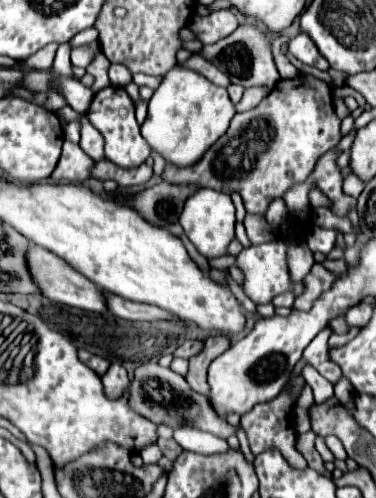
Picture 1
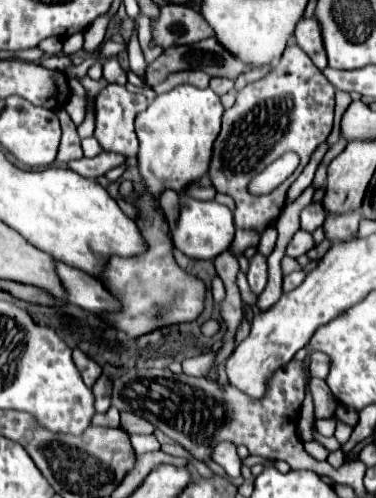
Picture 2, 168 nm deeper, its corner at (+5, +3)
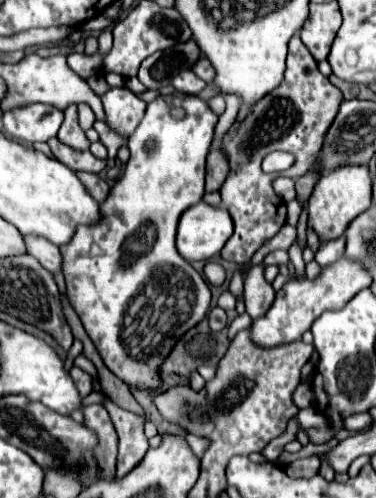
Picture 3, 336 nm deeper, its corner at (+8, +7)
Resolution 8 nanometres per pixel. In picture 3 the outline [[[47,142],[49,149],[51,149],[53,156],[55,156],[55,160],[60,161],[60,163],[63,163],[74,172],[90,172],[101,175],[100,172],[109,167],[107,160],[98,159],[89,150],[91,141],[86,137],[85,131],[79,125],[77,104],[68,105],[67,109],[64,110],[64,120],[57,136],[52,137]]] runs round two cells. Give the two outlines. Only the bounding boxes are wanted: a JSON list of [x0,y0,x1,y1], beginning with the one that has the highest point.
[[57,104,91,150],[47,136,109,175]]

